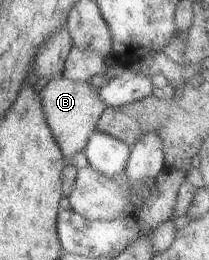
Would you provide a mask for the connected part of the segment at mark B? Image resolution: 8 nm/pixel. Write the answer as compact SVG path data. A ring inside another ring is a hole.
M62 75L51 78L40 90L41 107L51 135L62 151L63 158L69 159L74 153L82 151L92 130L96 129L97 118L106 108L98 96L98 88L87 82L76 82Z

